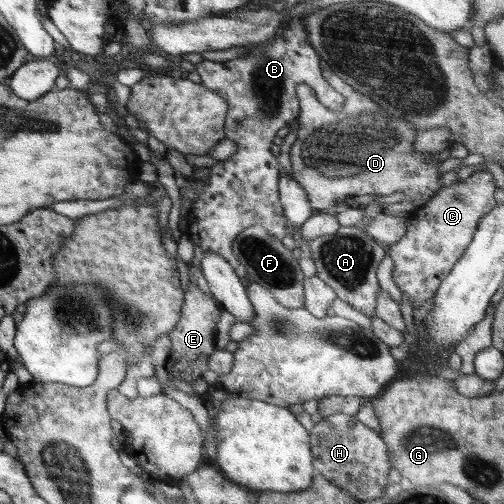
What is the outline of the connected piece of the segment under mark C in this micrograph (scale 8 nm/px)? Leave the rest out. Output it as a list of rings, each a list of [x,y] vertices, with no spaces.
[[[475,171],[466,180],[441,189],[426,204],[406,217],[406,235],[386,246],[394,261],[392,278],[397,287],[408,295],[413,309],[432,298],[440,283],[448,276],[464,254],[478,230],[480,219],[496,205],[496,181],[488,171]]]

